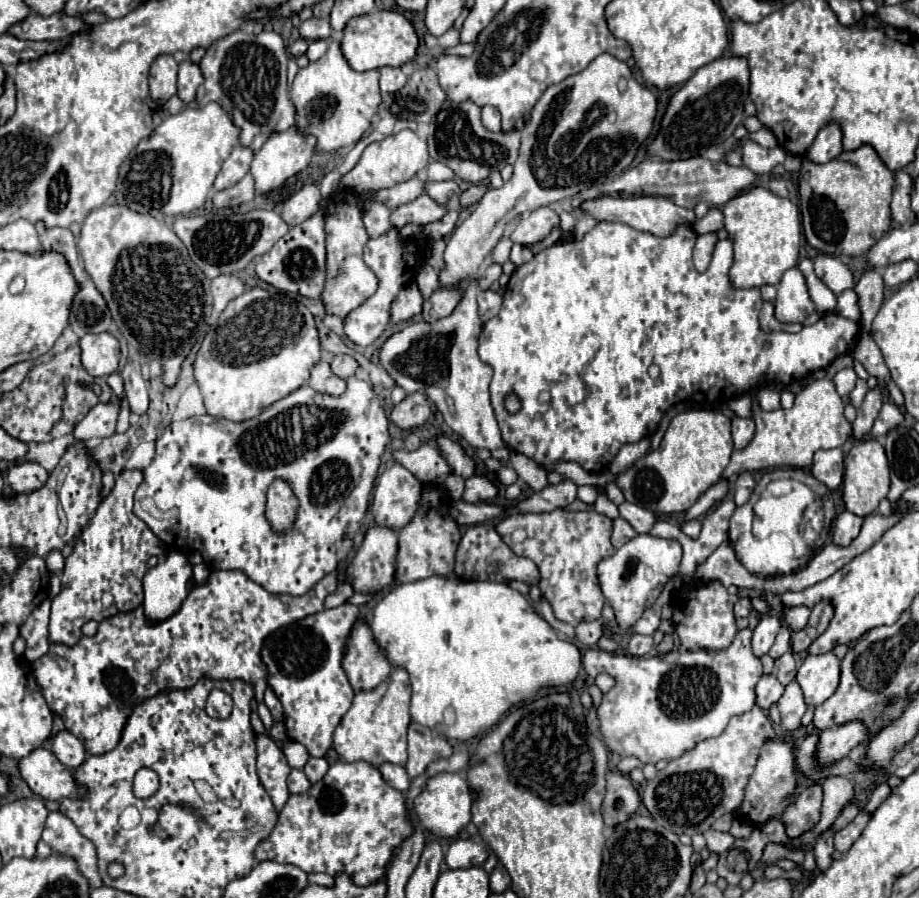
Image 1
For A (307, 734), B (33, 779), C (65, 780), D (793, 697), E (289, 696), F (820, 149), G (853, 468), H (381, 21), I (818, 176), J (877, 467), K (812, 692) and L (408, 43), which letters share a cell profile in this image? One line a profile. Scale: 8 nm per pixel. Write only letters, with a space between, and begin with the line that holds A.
A E
B C
D
F
G J
H L
I
K

